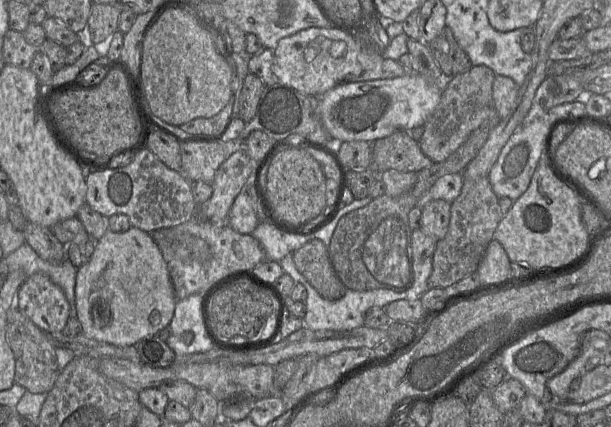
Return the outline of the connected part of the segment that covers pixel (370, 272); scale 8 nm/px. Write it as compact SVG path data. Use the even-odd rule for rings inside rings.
M495 110L481 126L454 153L442 162L418 171L418 178L406 193L392 197L383 194L366 206L342 216L337 223L329 244L329 258L333 268L347 289L368 291L379 288L402 292L413 283L412 270L412 229L408 213L415 205L423 203L423 195L441 177L452 173L462 173L477 155L489 137L491 130L501 119Z

